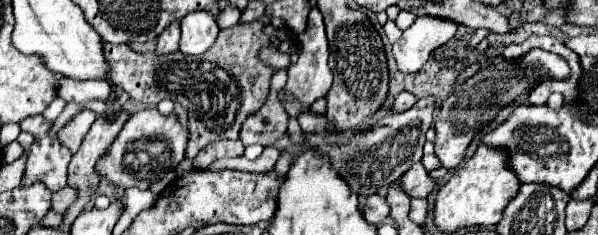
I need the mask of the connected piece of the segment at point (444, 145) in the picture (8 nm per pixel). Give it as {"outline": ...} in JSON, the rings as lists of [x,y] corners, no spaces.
{"outline":[[[531,49],[517,61],[507,61],[505,57],[499,57],[497,63],[491,63],[483,67],[477,75],[467,79],[463,85],[459,85],[443,103],[441,111],[435,117],[435,155],[439,157],[441,165],[447,169],[455,169],[463,159],[465,151],[471,145],[473,137],[485,127],[489,121],[497,117],[501,109],[505,109],[509,103],[513,103],[521,95],[529,95],[539,81],[547,79],[567,79],[571,75],[571,69],[567,61],[555,53],[543,51],[543,49]]]}

